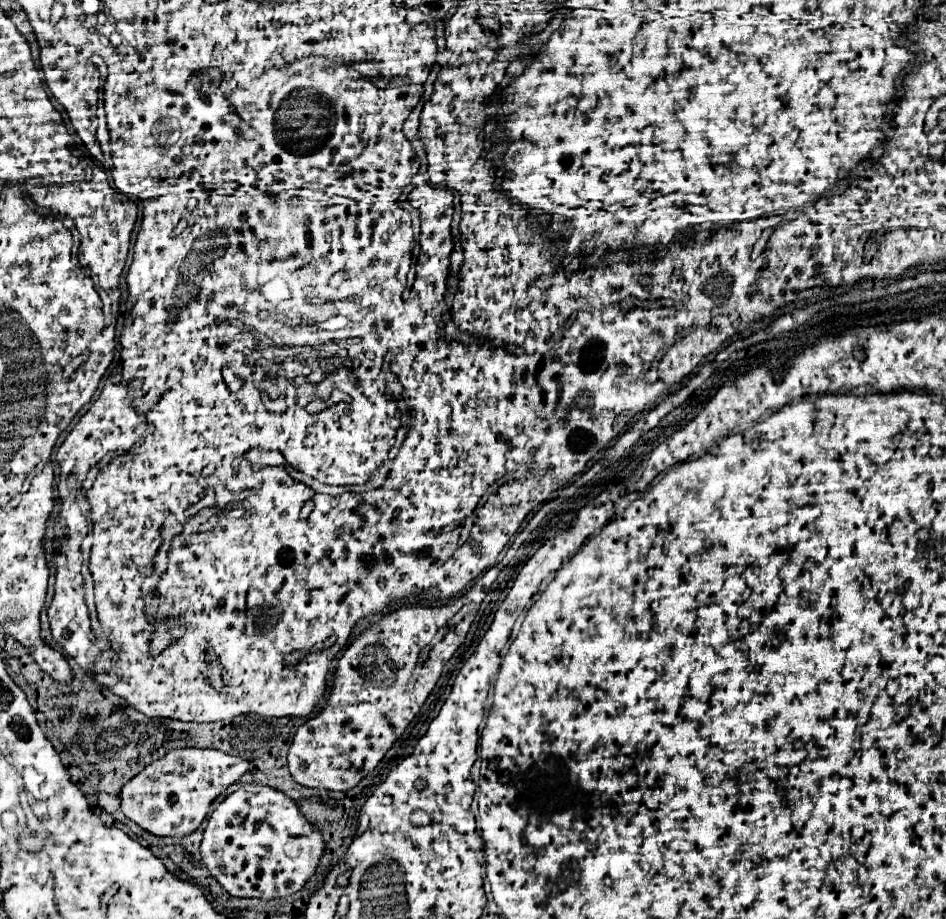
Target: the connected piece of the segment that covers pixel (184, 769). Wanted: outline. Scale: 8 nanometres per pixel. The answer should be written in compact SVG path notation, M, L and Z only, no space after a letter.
M178 748L145 766L121 788L121 812L151 834L187 836L201 826L209 804L249 772L249 762L212 748Z

